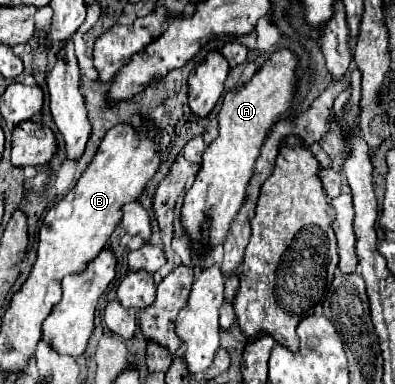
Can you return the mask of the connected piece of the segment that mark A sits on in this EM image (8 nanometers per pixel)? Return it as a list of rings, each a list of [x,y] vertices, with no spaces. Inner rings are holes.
[[[281,49],[259,67],[247,85],[225,95],[223,107],[219,111],[219,137],[205,149],[201,169],[193,187],[187,191],[181,209],[181,225],[189,239],[195,243],[193,251],[201,251],[199,227],[207,217],[211,219],[211,247],[217,247],[225,241],[229,223],[233,223],[237,211],[243,207],[245,185],[251,177],[253,163],[259,157],[259,149],[279,115],[291,107],[295,93],[295,69],[297,57],[291,51]]]

